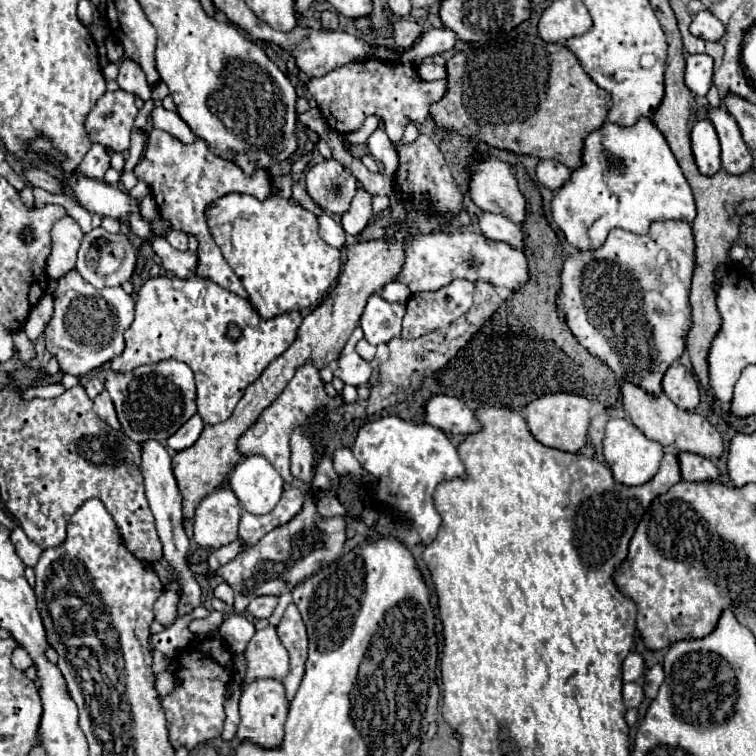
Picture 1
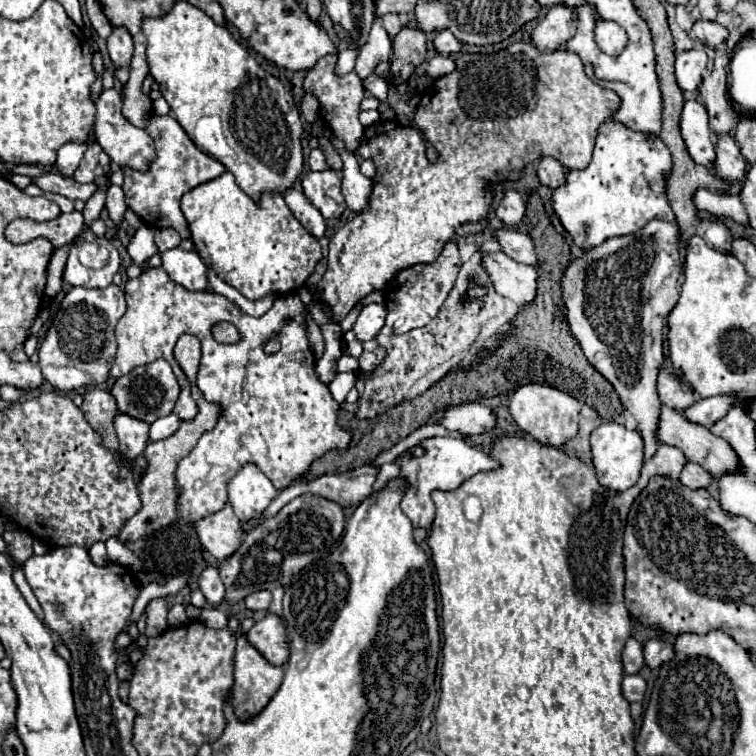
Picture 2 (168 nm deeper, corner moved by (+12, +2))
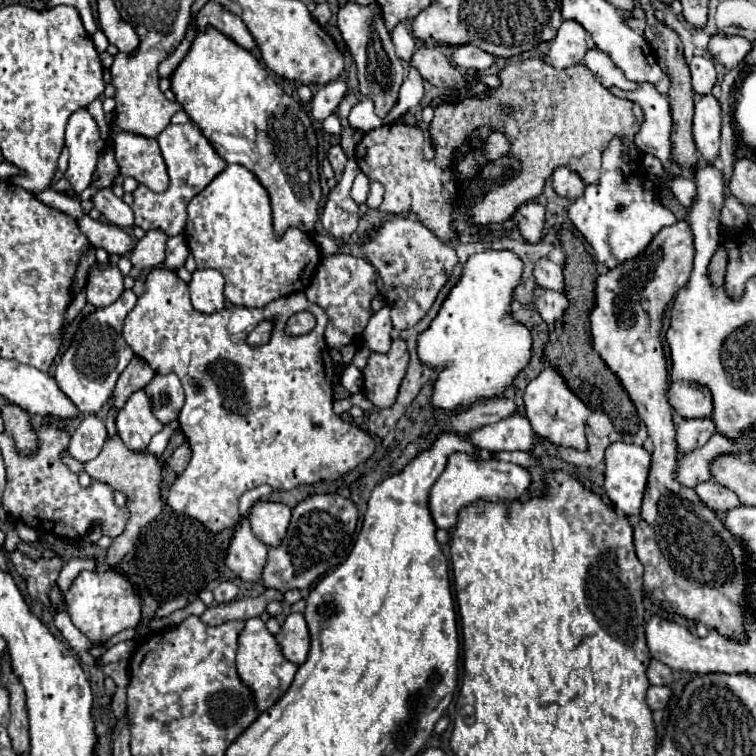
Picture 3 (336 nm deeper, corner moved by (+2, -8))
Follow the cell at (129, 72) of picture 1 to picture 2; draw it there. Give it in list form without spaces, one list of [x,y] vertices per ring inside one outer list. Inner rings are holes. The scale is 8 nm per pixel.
[[[112,27],[112,33],[108,37],[108,53],[110,53],[112,65],[128,67],[130,59],[132,59],[132,49],[134,49],[134,45],[132,45],[132,37],[130,37],[128,29]]]

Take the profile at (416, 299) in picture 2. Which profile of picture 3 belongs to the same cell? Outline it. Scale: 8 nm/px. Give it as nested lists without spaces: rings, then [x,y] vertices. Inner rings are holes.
[[[392,217],[382,221],[380,227],[376,227],[378,235],[366,243],[362,243],[362,253],[366,255],[366,259],[376,267],[378,275],[384,281],[384,293],[386,293],[386,305],[392,309],[392,323],[398,331],[402,329],[410,329],[414,327],[420,319],[426,317],[426,313],[430,311],[430,307],[434,305],[440,289],[448,283],[456,263],[458,263],[458,255],[456,251],[438,241],[422,223],[418,223],[412,217]]]

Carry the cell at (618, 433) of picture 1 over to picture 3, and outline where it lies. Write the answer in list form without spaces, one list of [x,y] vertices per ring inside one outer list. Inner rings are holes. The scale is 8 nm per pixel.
[[[616,441],[606,449],[604,489],[606,489],[606,495],[610,497],[612,505],[628,517],[640,515],[640,505],[642,505],[642,495],[644,495],[644,487],[646,487],[646,479],[648,479],[648,469],[650,469],[650,453],[636,443]]]

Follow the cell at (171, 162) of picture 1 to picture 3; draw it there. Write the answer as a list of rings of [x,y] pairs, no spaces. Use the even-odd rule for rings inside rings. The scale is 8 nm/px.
[[[192,121],[184,125],[168,125],[158,135],[158,143],[168,167],[170,185],[164,193],[156,193],[156,191],[150,191],[146,185],[138,185],[138,189],[132,193],[134,195],[132,211],[136,217],[136,225],[142,227],[144,231],[160,229],[172,237],[172,235],[180,235],[186,227],[188,203],[226,169],[226,163],[224,159],[218,157],[214,147],[208,143],[208,139]]]

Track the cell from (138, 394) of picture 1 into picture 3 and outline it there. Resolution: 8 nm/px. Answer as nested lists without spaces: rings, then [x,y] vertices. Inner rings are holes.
[[[158,373],[146,385],[146,395],[152,401],[152,413],[160,423],[170,423],[178,419],[178,413],[184,405],[184,391],[180,379],[174,373]]]

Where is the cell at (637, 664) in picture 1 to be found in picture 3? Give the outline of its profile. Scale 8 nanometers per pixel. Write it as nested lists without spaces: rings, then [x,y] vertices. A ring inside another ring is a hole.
[[[650,659],[646,675],[648,675],[650,685],[670,685],[672,683],[672,671],[670,671],[670,667],[666,667],[664,663],[660,663],[656,659]]]

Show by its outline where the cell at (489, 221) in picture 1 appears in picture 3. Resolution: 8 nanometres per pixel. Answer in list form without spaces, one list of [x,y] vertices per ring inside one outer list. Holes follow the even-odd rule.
[[[542,257],[534,263],[534,277],[538,281],[538,285],[546,287],[546,289],[554,289],[554,291],[562,291],[564,289],[564,277],[562,277],[562,267],[552,263],[550,259]]]

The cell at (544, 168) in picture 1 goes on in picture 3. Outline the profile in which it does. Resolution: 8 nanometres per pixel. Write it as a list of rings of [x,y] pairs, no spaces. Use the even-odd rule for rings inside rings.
[[[558,167],[552,175],[552,187],[560,197],[576,199],[584,191],[584,181],[580,179],[578,173],[570,171],[568,167]]]

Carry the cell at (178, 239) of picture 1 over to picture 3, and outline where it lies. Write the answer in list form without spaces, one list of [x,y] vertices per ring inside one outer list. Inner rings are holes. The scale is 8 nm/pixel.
[[[176,235],[168,239],[168,247],[166,247],[166,261],[164,267],[168,269],[178,269],[184,265],[186,257],[188,257],[188,245],[186,245],[186,237],[184,235]]]

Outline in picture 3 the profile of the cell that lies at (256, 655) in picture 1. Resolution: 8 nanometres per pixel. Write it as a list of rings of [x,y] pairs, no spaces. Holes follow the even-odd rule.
[[[290,613],[286,617],[286,621],[282,623],[276,641],[282,649],[282,655],[294,663],[294,665],[302,665],[308,657],[308,649],[310,649],[310,637],[308,637],[308,627],[306,621],[302,619],[302,613]]]

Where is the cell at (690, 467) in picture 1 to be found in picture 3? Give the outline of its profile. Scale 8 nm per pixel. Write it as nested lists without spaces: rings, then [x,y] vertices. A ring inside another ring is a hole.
[[[712,479],[704,481],[704,483],[698,483],[696,493],[714,511],[728,511],[730,507],[740,505],[738,497],[730,489],[726,489],[724,485],[720,485],[720,483],[712,481]]]

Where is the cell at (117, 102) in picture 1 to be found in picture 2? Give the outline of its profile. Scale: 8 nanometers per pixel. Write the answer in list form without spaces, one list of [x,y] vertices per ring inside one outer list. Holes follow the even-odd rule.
[[[108,89],[102,91],[100,97],[96,99],[96,123],[94,123],[94,137],[100,143],[100,147],[108,153],[108,157],[120,165],[120,167],[130,167],[130,169],[138,169],[138,171],[146,171],[148,165],[154,161],[156,153],[154,153],[154,141],[150,139],[150,135],[144,129],[134,127],[128,119],[122,117],[120,109],[122,109],[122,99],[120,93],[116,89]]]

